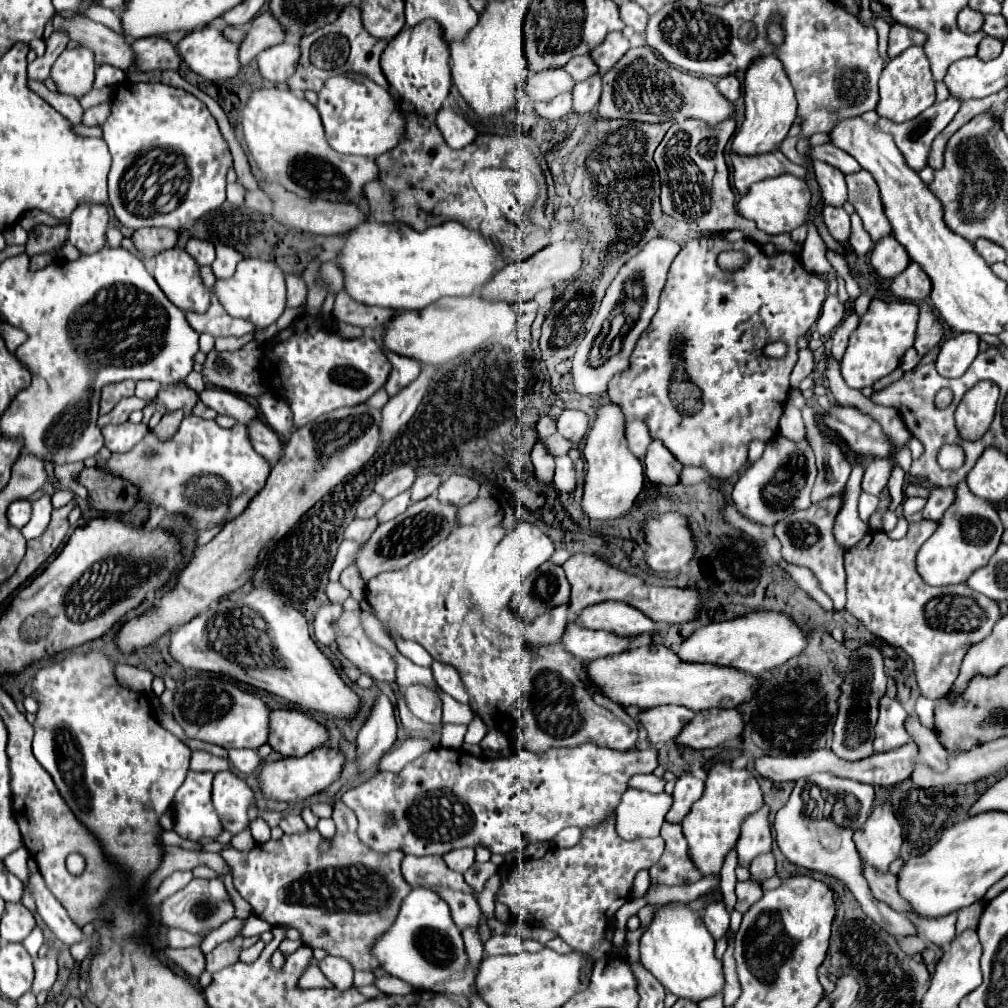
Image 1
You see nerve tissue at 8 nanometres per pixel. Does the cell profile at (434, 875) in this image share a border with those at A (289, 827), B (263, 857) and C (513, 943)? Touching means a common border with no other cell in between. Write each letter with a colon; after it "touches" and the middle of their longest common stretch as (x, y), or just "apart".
A: apart
B: touches (403, 874)
C: apart

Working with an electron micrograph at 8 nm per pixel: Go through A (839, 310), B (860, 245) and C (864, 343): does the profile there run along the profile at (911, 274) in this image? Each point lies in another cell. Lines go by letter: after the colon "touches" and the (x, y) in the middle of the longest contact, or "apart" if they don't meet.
A: apart
B: apart
C: touches (906, 300)

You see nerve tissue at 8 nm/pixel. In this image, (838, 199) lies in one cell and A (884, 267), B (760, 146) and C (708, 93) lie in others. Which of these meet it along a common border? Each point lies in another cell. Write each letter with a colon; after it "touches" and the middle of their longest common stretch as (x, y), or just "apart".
A: apart
B: apart
C: apart

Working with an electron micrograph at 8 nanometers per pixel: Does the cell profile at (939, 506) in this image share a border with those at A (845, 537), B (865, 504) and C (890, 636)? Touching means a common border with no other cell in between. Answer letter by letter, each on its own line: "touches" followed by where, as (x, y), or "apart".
A: apart
B: apart
C: touches (931, 519)

